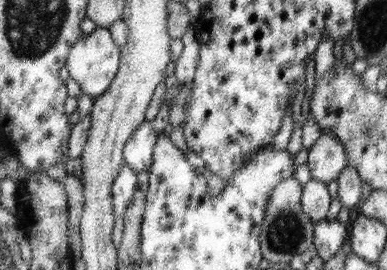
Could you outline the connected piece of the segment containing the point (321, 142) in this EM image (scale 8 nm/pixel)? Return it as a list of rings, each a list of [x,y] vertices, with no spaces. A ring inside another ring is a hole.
[[[322,133],[309,148],[308,161],[311,179],[329,184],[345,169],[346,153],[342,141],[332,133]]]

